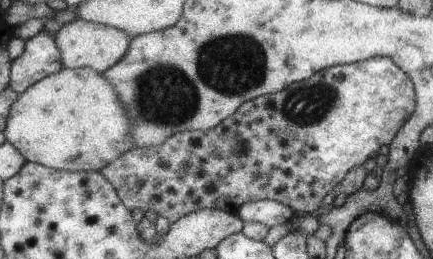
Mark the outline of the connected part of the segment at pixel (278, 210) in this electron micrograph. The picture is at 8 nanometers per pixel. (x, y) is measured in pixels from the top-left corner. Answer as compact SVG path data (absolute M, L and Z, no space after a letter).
M270 200L248 201L236 210L236 217L243 223L259 223L267 228L288 222L294 216L290 207Z

